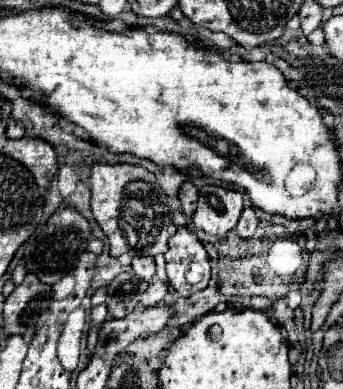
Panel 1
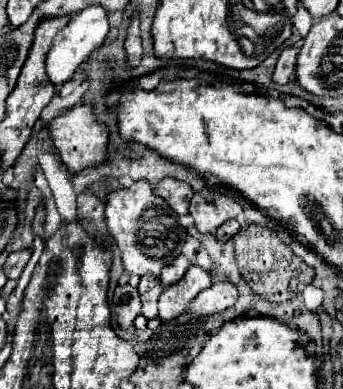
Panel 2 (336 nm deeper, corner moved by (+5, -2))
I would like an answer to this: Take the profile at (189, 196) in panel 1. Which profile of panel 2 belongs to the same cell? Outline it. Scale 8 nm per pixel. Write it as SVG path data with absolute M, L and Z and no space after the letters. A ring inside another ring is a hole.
M163 178L155 190L157 196L161 196L179 216L185 216L189 210L189 200L193 196L193 188L187 182L175 180L175 178Z

